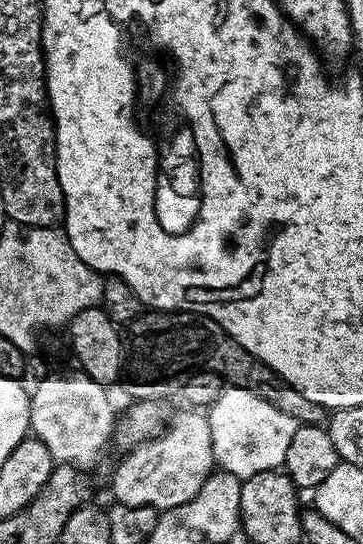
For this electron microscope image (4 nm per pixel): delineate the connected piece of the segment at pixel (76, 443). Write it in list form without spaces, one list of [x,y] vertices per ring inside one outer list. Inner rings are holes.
[[[51,373],[41,381],[41,385],[37,385],[37,393],[29,396],[31,400],[30,434],[43,442],[56,464],[77,467],[80,471],[87,473],[90,472],[90,467],[97,466],[106,457],[107,446],[110,448],[113,443],[117,418],[117,407],[115,411],[107,391],[108,388],[104,384],[93,381],[82,373],[76,373],[76,375]]]

